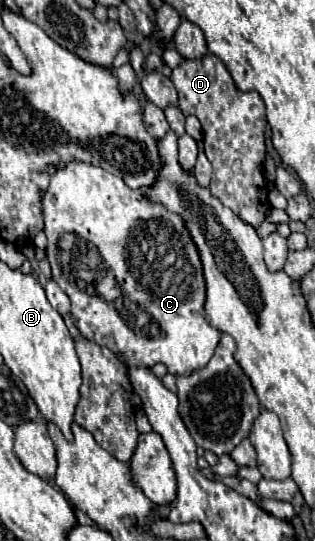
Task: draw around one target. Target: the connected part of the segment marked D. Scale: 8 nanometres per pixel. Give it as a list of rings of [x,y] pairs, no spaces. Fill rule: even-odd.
[[[206,53],[200,59],[194,61],[182,61],[176,69],[172,69],[170,81],[174,83],[178,91],[178,107],[184,115],[198,117],[202,131],[204,131],[204,153],[208,161],[212,163],[212,181],[210,181],[210,193],[222,201],[224,207],[232,209],[242,221],[256,227],[264,221],[266,213],[270,211],[268,193],[266,193],[266,181],[262,175],[262,163],[266,159],[266,143],[264,143],[264,131],[266,131],[266,115],[264,115],[264,101],[258,93],[242,93],[236,89],[226,65],[212,53]]]

